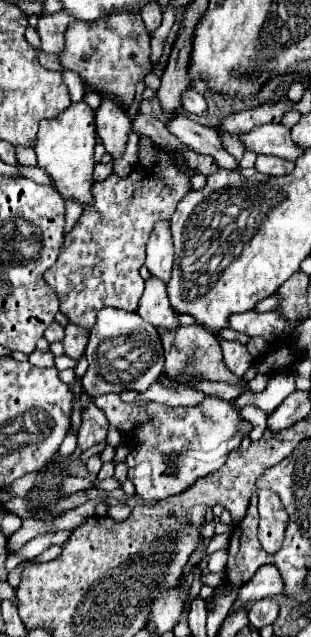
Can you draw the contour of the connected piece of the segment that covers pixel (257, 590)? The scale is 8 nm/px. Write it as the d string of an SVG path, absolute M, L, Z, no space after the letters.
M263 565L263 567L255 573L255 577L249 579L249 581L241 587L237 601L251 603L251 601L265 599L265 597L283 593L283 591L285 591L285 583L283 583L277 567L275 567L275 565Z

